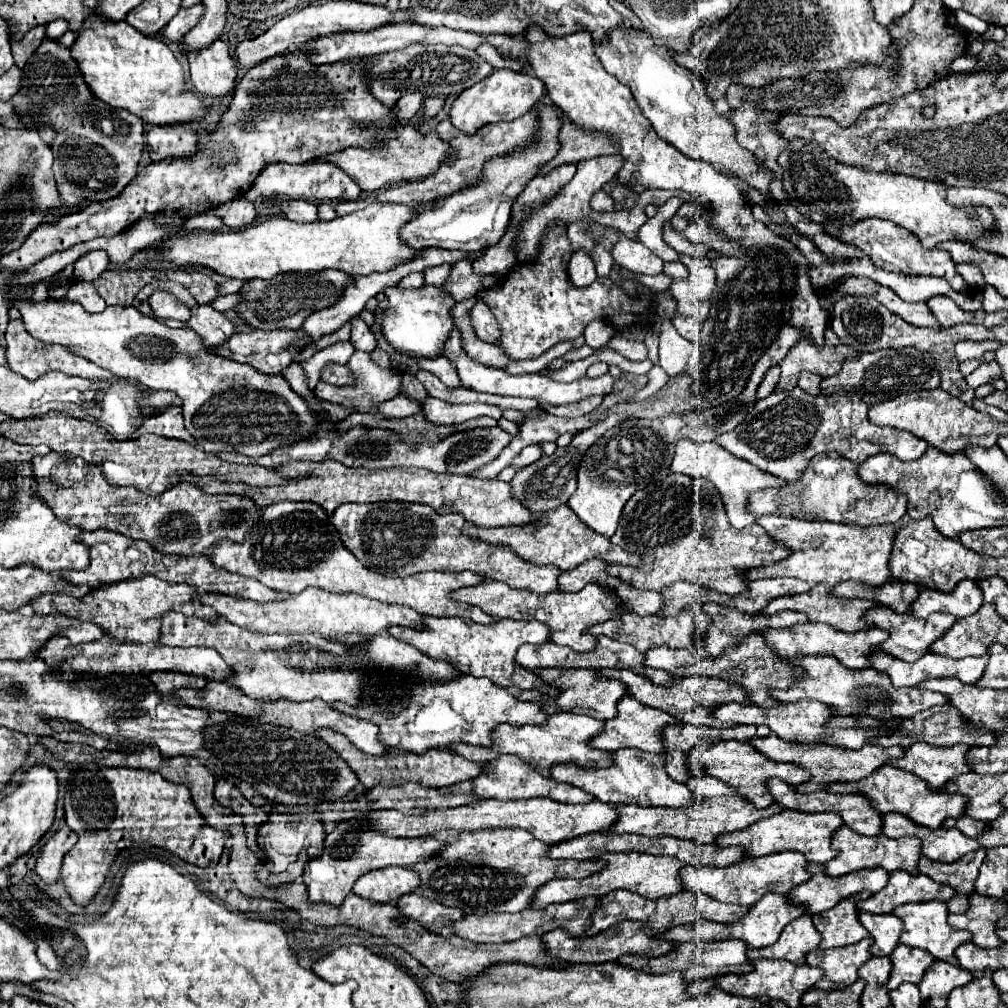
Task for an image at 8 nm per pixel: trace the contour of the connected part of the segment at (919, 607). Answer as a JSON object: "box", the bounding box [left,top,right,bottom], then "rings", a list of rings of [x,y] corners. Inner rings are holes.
{"box":[911,579,983,619],"rings":[[[965,579],[955,585],[951,593],[931,593],[931,589],[921,589],[919,597],[911,603],[911,615],[917,619],[925,619],[931,613],[949,613],[955,617],[967,617],[977,613],[983,605],[983,595],[975,581]]]}

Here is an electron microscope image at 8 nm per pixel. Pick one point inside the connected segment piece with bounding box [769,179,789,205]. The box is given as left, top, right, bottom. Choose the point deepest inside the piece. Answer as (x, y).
(776, 190)

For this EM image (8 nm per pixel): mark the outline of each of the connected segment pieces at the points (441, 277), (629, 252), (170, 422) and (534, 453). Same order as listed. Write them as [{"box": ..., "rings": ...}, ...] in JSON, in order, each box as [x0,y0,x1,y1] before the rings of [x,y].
[{"box":[423,263,451,287],"rings":[[[443,263],[443,265],[439,265],[439,267],[429,267],[429,269],[425,269],[425,271],[423,271],[425,285],[437,285],[437,287],[441,287],[441,285],[445,283],[449,271],[451,271],[451,265],[449,263]]]},{"box":[613,233,663,275],"rings":[[[621,233],[621,239],[613,245],[613,259],[621,267],[639,275],[659,275],[663,273],[663,261],[649,251],[643,243],[631,241]]]},{"box":[131,409,195,443],"rings":[[[173,409],[171,413],[165,413],[165,415],[159,415],[159,417],[143,419],[143,425],[139,427],[137,433],[131,435],[131,439],[137,439],[145,433],[157,433],[157,435],[163,435],[167,439],[181,439],[181,441],[195,443],[195,439],[187,433],[187,429],[183,425],[183,415],[181,415],[179,409]]]},{"box":[511,445,541,469],"rings":[[[529,445],[529,447],[525,447],[525,449],[511,461],[511,467],[521,469],[521,467],[525,467],[525,465],[529,465],[529,463],[535,463],[539,457],[541,457],[541,449],[535,447],[535,445]]]}]

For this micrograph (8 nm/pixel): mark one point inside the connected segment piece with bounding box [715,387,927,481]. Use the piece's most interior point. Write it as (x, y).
(783, 432)

